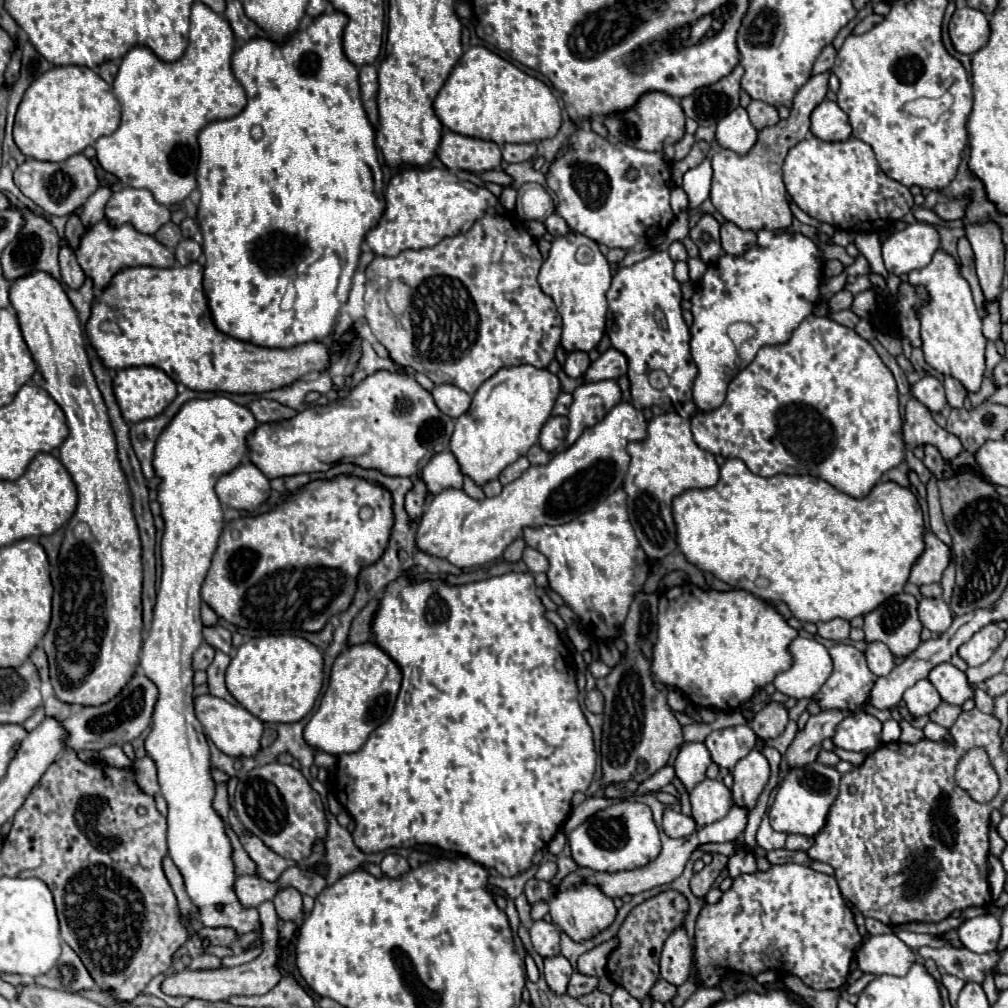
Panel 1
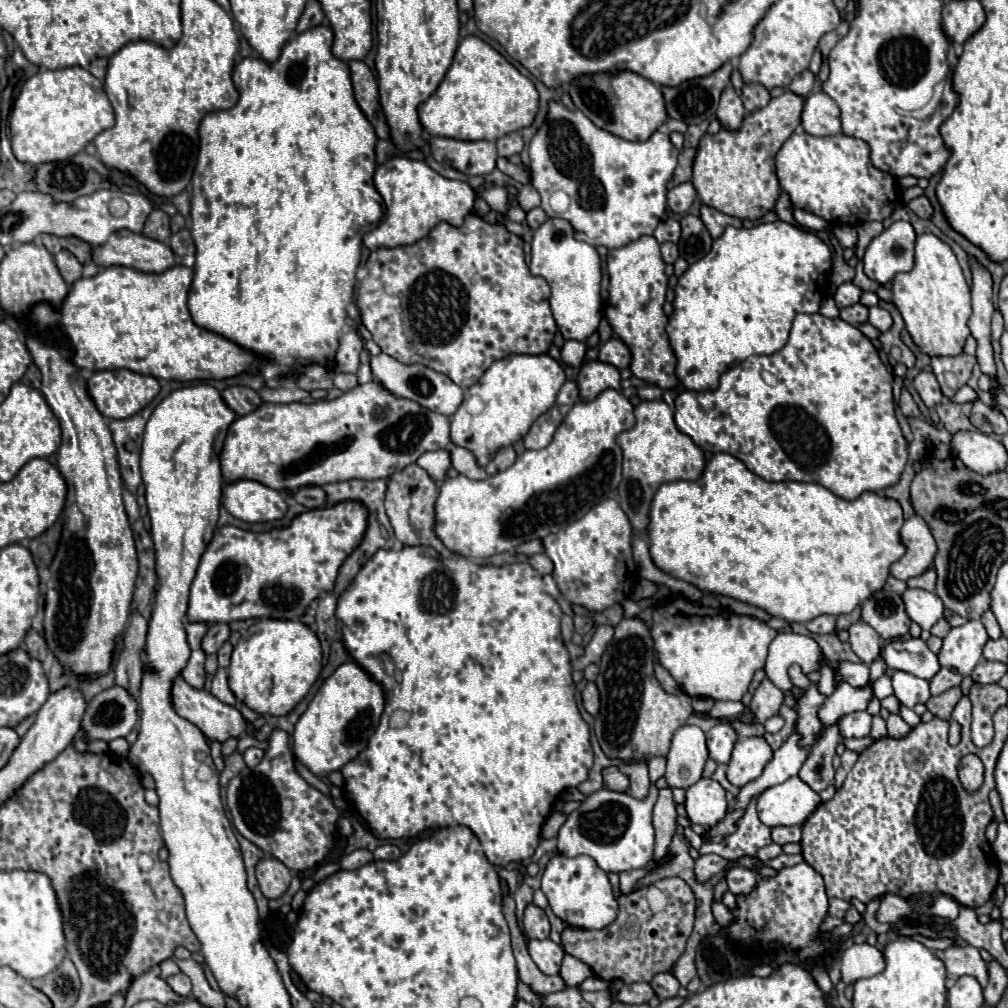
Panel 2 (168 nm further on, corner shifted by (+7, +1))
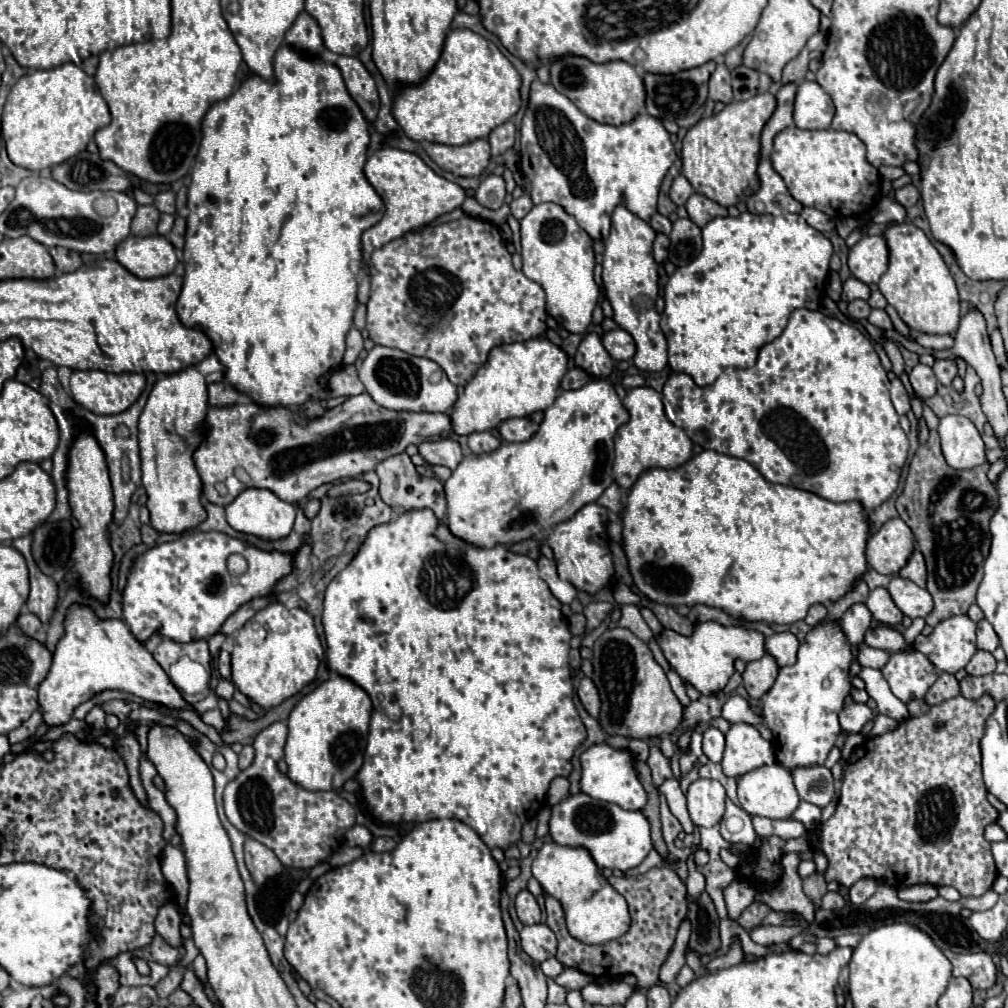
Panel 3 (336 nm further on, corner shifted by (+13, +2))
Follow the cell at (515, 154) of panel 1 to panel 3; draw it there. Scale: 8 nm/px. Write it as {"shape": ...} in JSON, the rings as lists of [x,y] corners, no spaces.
{"shape":[[[506,122],[506,124],[502,124],[502,126],[498,126],[498,128],[494,128],[490,132],[488,142],[492,146],[492,156],[494,158],[498,154],[504,154],[508,148],[512,148],[512,144],[514,144],[514,132],[516,132],[516,128],[514,128],[512,122]]]}

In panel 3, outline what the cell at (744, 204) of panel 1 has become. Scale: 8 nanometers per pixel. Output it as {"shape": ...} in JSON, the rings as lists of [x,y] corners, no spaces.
{"shape":[[[758,94],[750,100],[730,102],[716,116],[696,122],[682,140],[682,174],[692,188],[724,208],[736,206],[758,190],[760,134],[776,110],[772,94]]]}

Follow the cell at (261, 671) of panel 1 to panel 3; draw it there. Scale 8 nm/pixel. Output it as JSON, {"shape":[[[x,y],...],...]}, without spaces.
{"shape":[[[278,602],[270,604],[238,630],[232,650],[232,684],[258,706],[274,708],[316,678],[320,658],[314,648],[322,646],[312,616],[300,608],[286,610]]]}

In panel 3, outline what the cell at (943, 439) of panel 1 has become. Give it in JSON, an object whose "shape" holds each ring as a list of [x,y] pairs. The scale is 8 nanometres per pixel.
{"shape":[[[898,378],[892,380],[892,388],[890,388],[890,396],[892,396],[892,404],[896,408],[898,414],[906,414],[910,412],[910,400],[908,400],[908,394],[902,386],[902,382]]]}

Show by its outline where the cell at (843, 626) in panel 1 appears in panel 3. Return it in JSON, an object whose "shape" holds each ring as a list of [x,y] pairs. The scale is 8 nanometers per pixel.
{"shape":[[[816,604],[816,606],[812,606],[812,608],[808,610],[808,616],[804,618],[804,622],[814,628],[814,626],[822,624],[822,622],[826,620],[826,616],[828,616],[828,610],[826,610],[822,604]]]}

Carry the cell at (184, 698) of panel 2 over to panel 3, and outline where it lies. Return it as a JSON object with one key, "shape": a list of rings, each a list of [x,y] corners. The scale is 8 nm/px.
{"shape":[[[72,606],[66,616],[66,634],[54,652],[52,668],[38,688],[38,704],[44,724],[54,728],[70,722],[74,710],[82,702],[104,690],[124,690],[154,704],[196,712],[122,620],[96,620],[88,608]]]}

